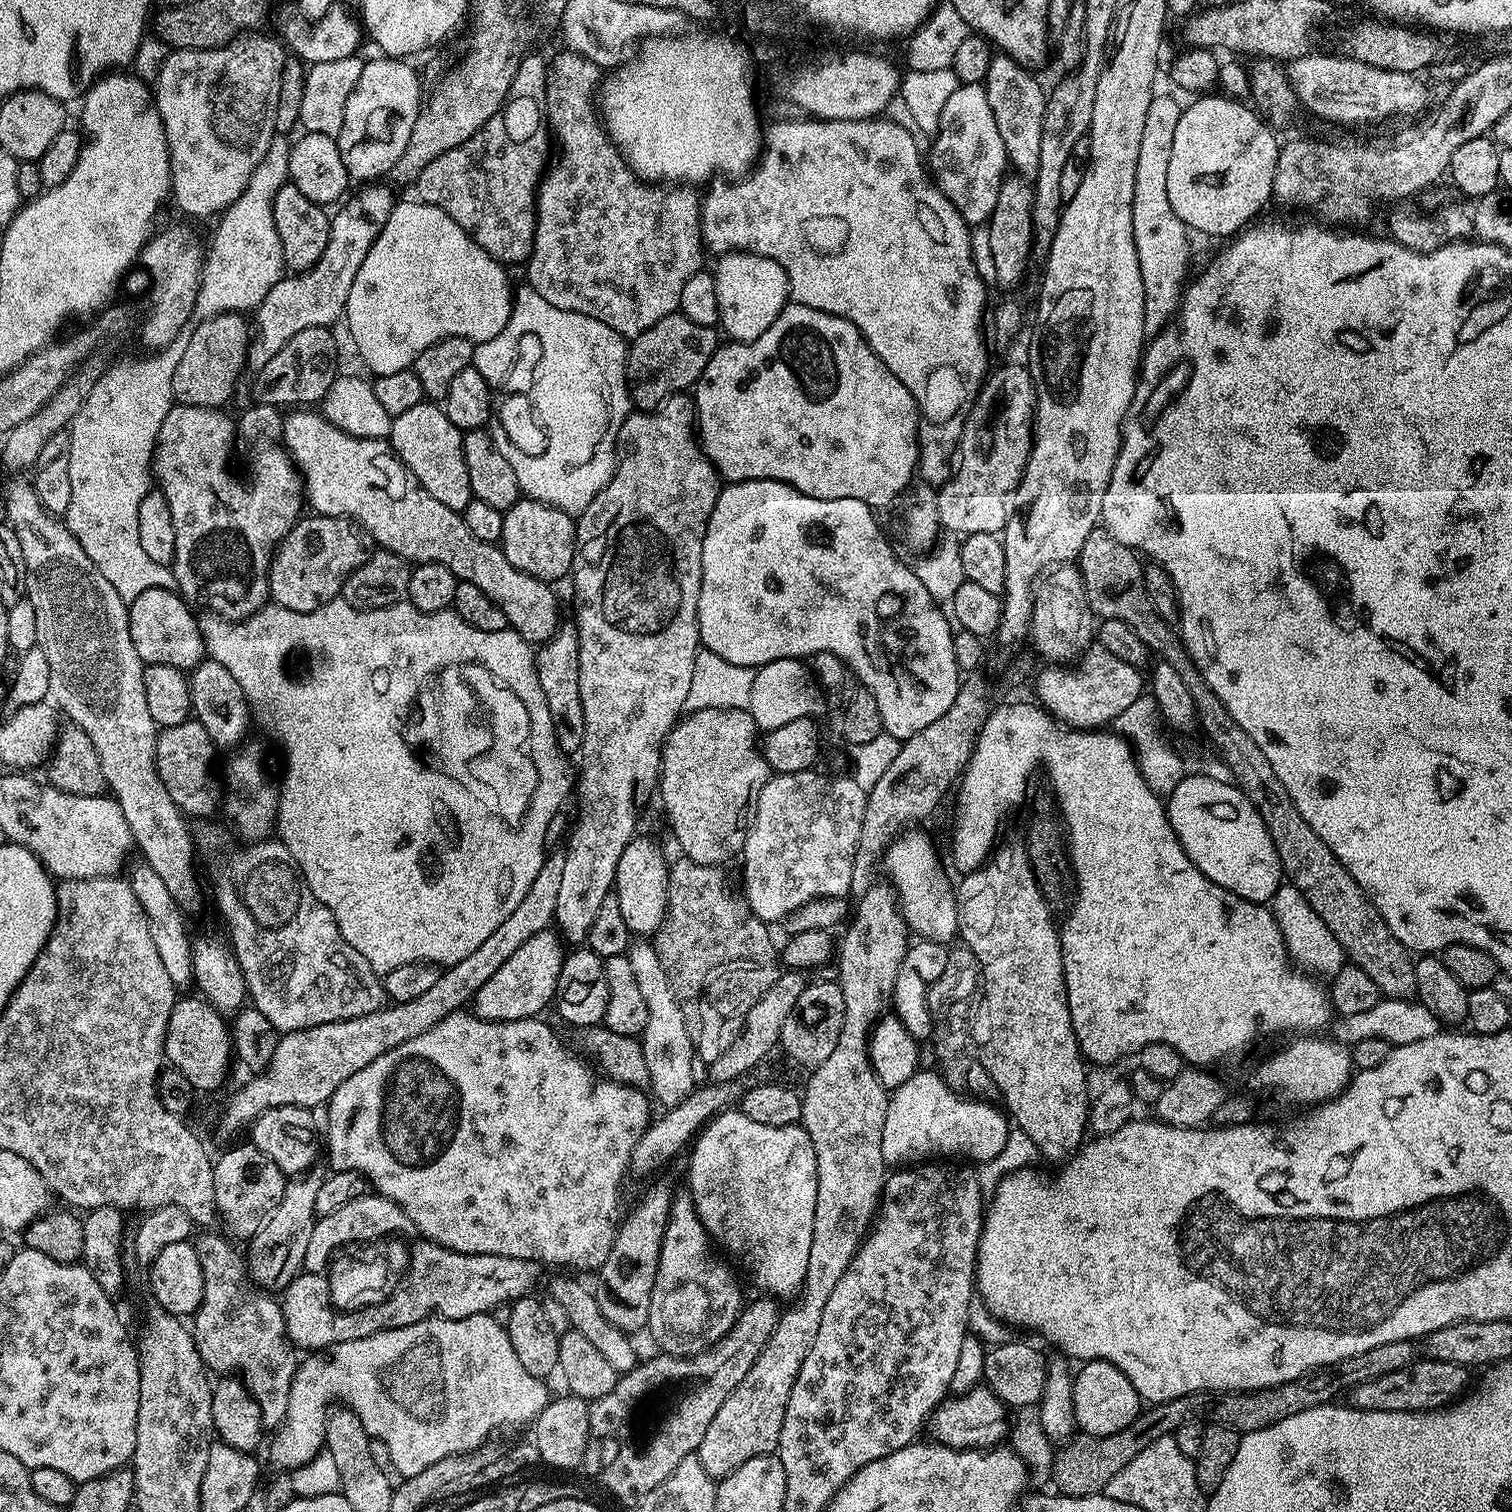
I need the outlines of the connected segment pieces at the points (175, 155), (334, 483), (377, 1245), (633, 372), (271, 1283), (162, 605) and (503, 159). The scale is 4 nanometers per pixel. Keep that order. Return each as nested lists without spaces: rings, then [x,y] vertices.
[[[249,30],[229,44],[210,50],[178,48],[169,51],[160,64],[154,83],[156,109],[166,130],[166,142],[172,171],[171,199],[188,216],[219,217],[246,190],[258,162],[266,158],[270,142],[278,133],[275,112],[278,110],[279,86],[286,48],[279,39],[263,36],[263,31]]]
[[[316,410],[289,412],[283,417],[282,444],[300,469],[304,478],[306,504],[315,515],[347,516],[365,528],[383,551],[398,554],[413,565],[441,564],[456,576],[457,581],[474,582],[478,590],[494,598],[502,614],[506,614],[508,627],[522,634],[522,638],[526,638],[533,646],[539,646],[556,635],[562,617],[560,604],[552,593],[553,585],[510,566],[503,548],[474,538],[474,534],[466,530],[466,522],[461,513],[450,510],[450,506],[442,506],[438,498],[426,494],[418,478],[414,478],[410,469],[393,453],[387,439],[363,440],[346,434]]]
[[[396,1236],[384,1237],[349,1249],[348,1254],[339,1253],[326,1272],[332,1307],[337,1311],[352,1311],[385,1300],[407,1275],[411,1249],[400,1240],[403,1239]]]
[[[673,314],[654,322],[650,330],[638,334],[628,344],[628,391],[633,405],[640,410],[651,410],[660,405],[661,400],[691,389],[700,379],[706,362],[715,354],[718,347],[716,328],[698,326],[690,318]]]
[[[309,1170],[299,1176],[291,1177],[284,1185],[282,1202],[274,1206],[274,1214],[251,1237],[252,1244],[246,1251],[246,1263],[251,1283],[261,1290],[283,1290],[296,1276],[299,1276],[306,1258],[306,1245],[310,1243],[310,1234],[318,1219],[314,1201],[318,1199],[318,1190],[322,1186],[325,1173]]]
[[[170,588],[142,590],[138,598],[128,604],[130,638],[134,638],[134,650],[145,665],[161,664],[191,670],[205,659],[204,639],[200,633],[200,620],[195,617],[183,596]]]
[[[532,55],[521,59],[508,99],[498,114],[494,114],[482,130],[462,142],[462,146],[434,158],[434,162],[418,174],[414,185],[419,203],[446,210],[486,254],[505,266],[523,265],[532,252],[536,193],[549,163],[550,129],[544,111],[548,65],[545,57]]]

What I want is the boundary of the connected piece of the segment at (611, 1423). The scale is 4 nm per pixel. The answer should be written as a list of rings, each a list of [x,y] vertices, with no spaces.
[[[760,1294],[757,1300],[752,1300],[741,1307],[736,1316],[734,1326],[716,1344],[712,1344],[696,1356],[665,1356],[655,1354],[649,1360],[641,1359],[636,1367],[623,1373],[617,1379],[614,1390],[602,1398],[591,1401],[588,1413],[592,1431],[588,1441],[587,1459],[592,1460],[592,1468],[600,1475],[604,1488],[613,1492],[618,1499],[629,1506],[635,1505],[654,1486],[666,1482],[670,1474],[682,1462],[682,1458],[693,1455],[706,1435],[710,1422],[714,1422],[714,1414],[722,1407],[722,1402],[746,1378],[750,1366],[762,1354],[770,1334],[774,1334],[774,1326],[780,1321],[781,1305],[773,1297]]]

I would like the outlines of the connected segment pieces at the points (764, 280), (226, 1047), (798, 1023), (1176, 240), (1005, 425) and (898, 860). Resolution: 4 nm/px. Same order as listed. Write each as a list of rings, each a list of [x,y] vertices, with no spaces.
[[[731,251],[714,267],[716,289],[718,290],[719,327],[724,328],[727,339],[732,342],[751,342],[770,326],[774,318],[789,303],[788,279],[776,260],[768,256],[756,256],[753,252]]]
[[[196,994],[177,999],[174,1010],[170,1010],[170,1022],[166,1022],[164,1059],[190,1081],[197,1093],[212,1092],[223,1086],[228,1063],[234,1060],[234,1049],[225,1017],[208,999]]]
[[[831,979],[821,984],[809,983],[806,990],[802,990],[794,1010],[790,1010],[790,1018],[786,1018],[786,1026],[782,1026],[779,1047],[796,1064],[801,1064],[805,1070],[818,1067],[826,1058],[830,1058],[834,1046],[838,1043],[838,1034],[842,1034],[842,1018],[844,1017],[844,1003],[839,983]]]
[[[1153,95],[1150,110],[1146,110],[1146,127],[1142,129],[1142,144],[1138,146],[1138,170],[1134,178],[1134,246],[1138,250],[1138,266],[1142,270],[1144,291],[1144,334],[1151,338],[1168,327],[1177,315],[1180,297],[1189,279],[1188,259],[1192,248],[1188,245],[1190,229],[1174,214],[1170,194],[1166,194],[1166,169],[1170,167],[1170,146],[1174,146],[1174,129],[1182,111],[1172,96]]]
[[[1023,363],[989,371],[964,423],[952,477],[935,493],[936,516],[945,533],[960,532],[961,537],[1003,533],[1016,510],[1016,488],[1024,476],[1035,414],[1034,382]]]
[[[908,830],[893,840],[884,851],[883,871],[888,871],[887,883],[896,890],[900,913],[908,923],[909,933],[922,940],[933,940],[947,945],[948,940],[956,940],[956,893],[953,881],[948,881],[940,856],[932,845],[932,840],[920,830]]]

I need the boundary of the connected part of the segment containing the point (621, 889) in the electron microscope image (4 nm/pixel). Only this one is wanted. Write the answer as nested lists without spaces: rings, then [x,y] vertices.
[[[643,834],[633,836],[626,850],[622,850],[622,858],[618,858],[614,895],[618,898],[622,918],[626,918],[626,926],[633,937],[651,937],[662,926],[668,909],[669,867],[670,860],[664,857],[663,850]]]

